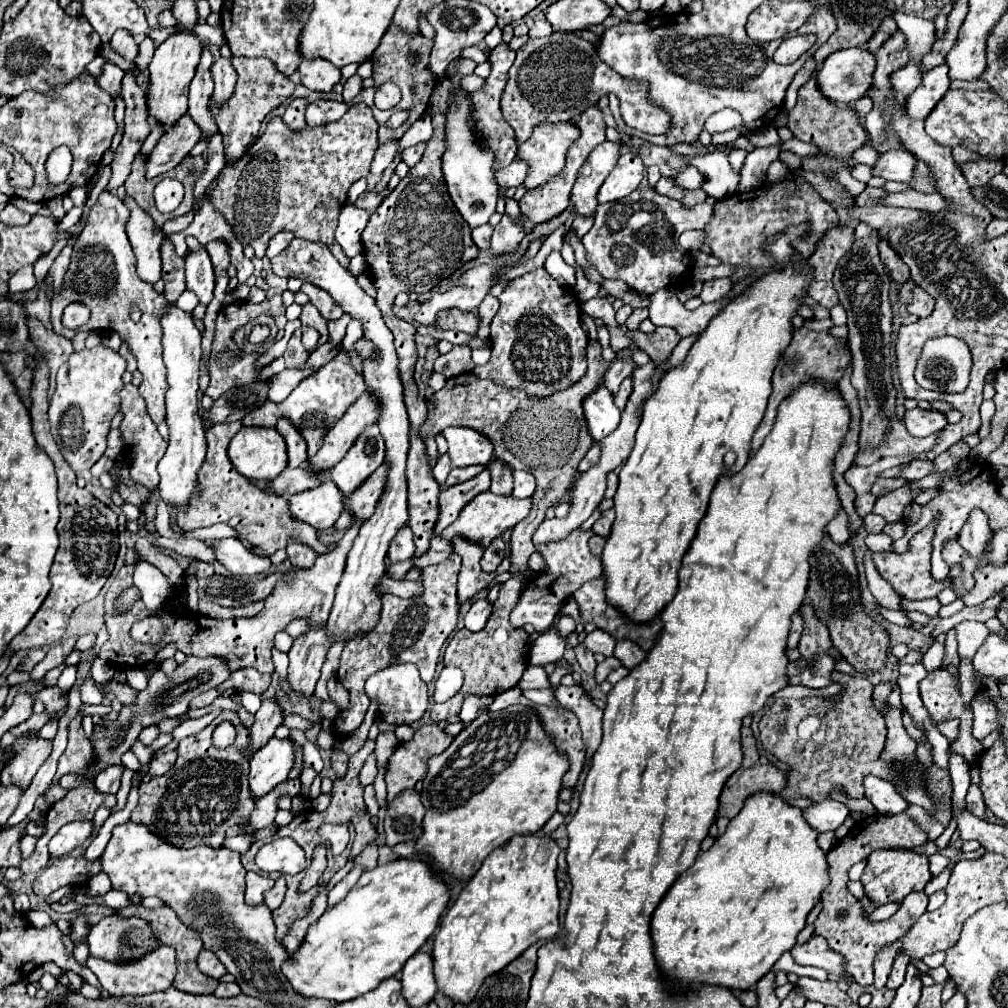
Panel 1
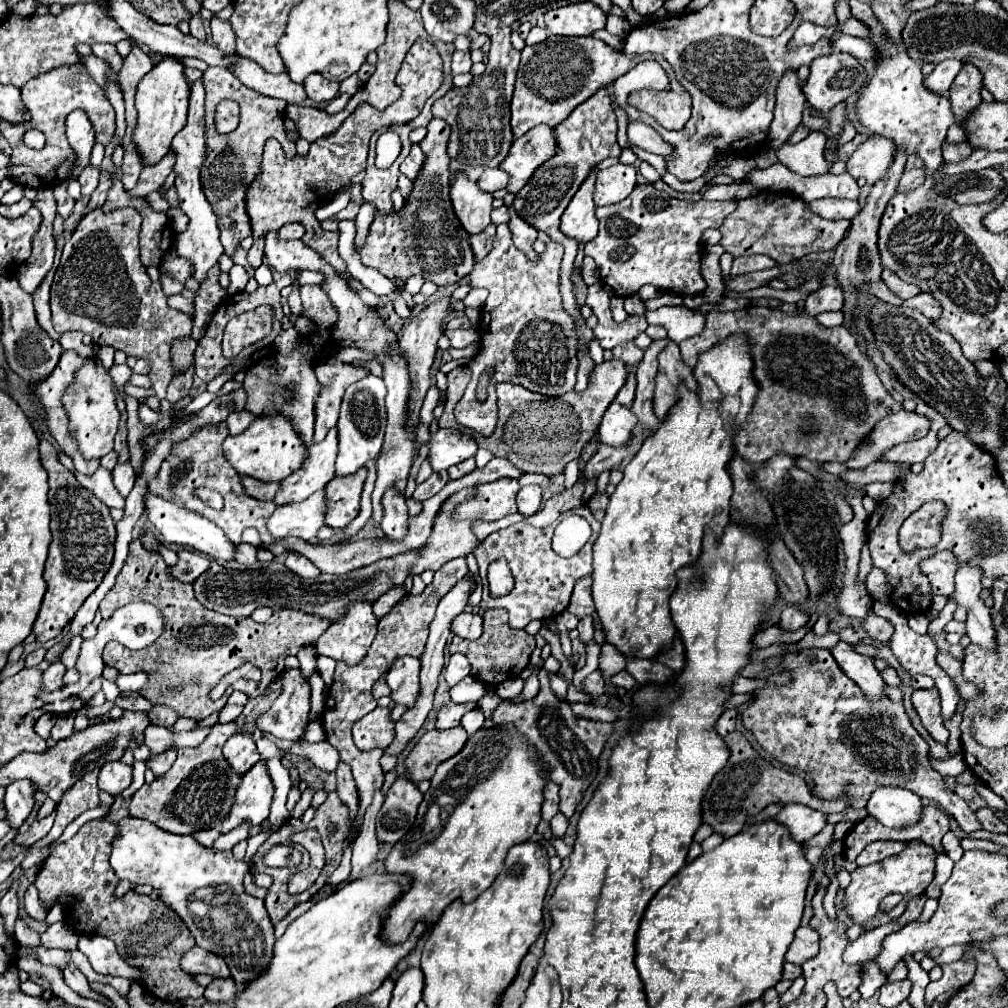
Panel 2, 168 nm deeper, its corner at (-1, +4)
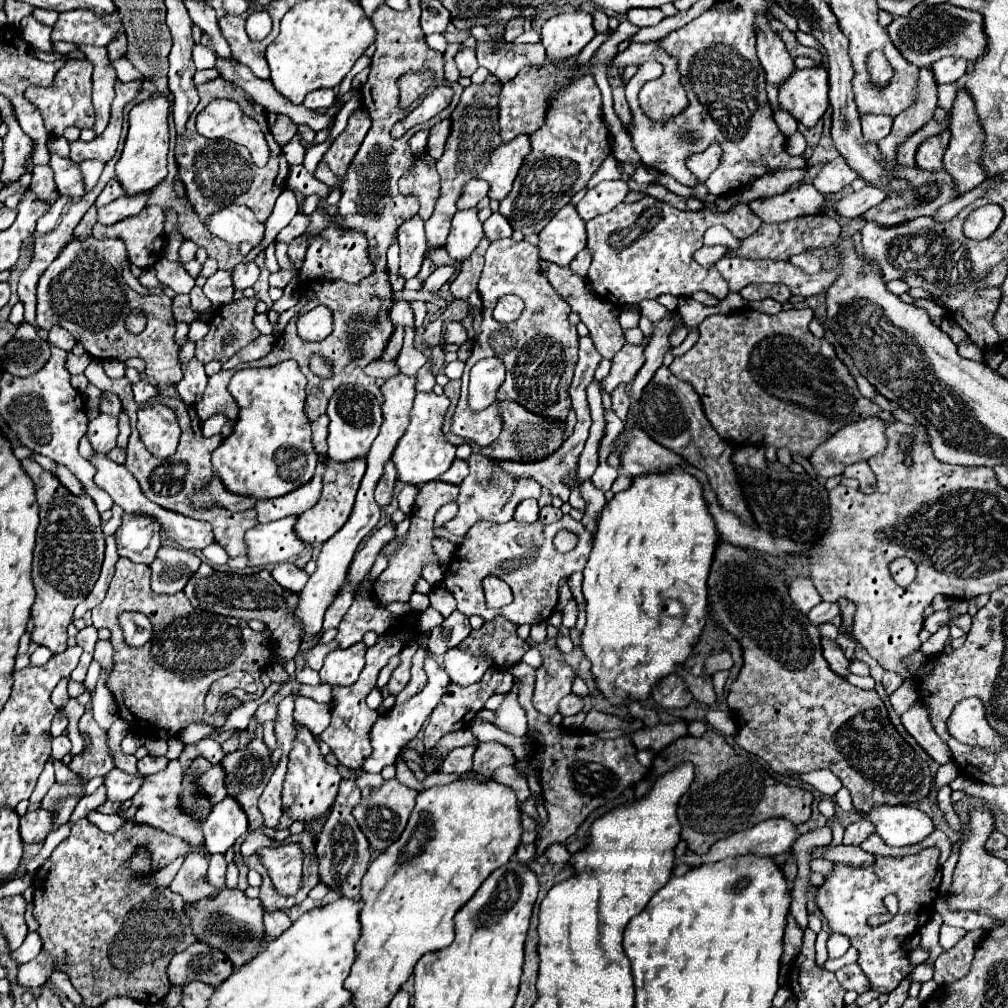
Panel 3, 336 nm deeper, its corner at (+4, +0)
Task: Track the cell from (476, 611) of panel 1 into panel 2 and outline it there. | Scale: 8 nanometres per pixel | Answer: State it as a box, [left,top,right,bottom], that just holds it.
[452,613,482,639]

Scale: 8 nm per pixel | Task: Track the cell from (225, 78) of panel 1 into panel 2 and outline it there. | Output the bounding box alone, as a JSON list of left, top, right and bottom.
[210,15,236,55]

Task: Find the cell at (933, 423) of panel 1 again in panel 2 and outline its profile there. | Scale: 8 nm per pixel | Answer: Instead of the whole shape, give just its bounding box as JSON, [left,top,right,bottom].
[846,409,930,469]

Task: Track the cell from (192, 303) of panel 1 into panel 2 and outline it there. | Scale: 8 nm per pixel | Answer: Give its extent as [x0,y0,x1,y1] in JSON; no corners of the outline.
[160,272,185,297]

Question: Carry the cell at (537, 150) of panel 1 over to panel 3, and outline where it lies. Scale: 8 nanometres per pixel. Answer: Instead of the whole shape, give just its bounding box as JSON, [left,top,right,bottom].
[477,135,531,201]

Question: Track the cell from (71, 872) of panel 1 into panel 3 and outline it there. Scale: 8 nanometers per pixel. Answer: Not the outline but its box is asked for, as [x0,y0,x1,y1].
[19,819,197,1007]

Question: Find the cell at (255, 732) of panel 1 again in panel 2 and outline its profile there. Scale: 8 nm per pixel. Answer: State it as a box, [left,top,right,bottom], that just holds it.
[224,731,260,775]

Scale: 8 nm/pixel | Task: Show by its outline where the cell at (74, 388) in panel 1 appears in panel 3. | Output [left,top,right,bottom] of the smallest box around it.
[89,413,117,453]

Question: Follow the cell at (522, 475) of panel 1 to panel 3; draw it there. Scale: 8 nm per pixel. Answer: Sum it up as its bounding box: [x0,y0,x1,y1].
[515,499,539,523]

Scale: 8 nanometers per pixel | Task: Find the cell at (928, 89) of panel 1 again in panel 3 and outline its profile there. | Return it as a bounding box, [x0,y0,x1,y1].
[933,57,967,83]

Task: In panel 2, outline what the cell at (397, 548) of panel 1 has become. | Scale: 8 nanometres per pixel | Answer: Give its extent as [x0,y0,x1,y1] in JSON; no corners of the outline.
[380,495,408,541]

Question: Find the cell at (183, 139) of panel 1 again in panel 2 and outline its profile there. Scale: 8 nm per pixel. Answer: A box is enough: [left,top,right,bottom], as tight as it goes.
[130,151,176,197]

